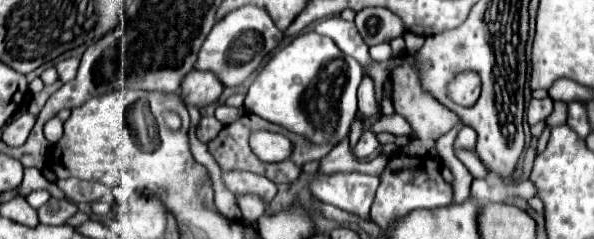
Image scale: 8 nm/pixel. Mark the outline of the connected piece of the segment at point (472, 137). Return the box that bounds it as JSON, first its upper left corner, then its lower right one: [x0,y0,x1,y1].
[455,126,477,148]

